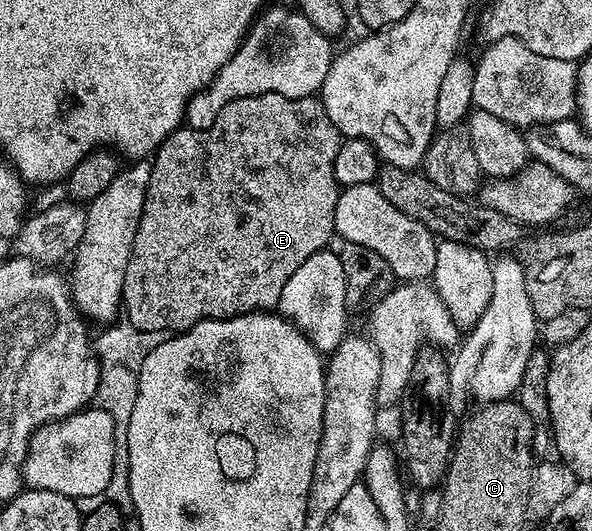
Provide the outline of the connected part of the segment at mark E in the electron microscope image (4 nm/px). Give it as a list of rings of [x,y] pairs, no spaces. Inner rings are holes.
[[[263,93],[234,99],[226,103],[222,111],[218,111],[218,119],[214,119],[208,129],[181,127],[173,131],[151,158],[150,187],[138,231],[134,235],[130,263],[126,267],[128,287],[132,287],[128,291],[140,297],[140,325],[144,325],[144,329],[176,329],[176,325],[194,327],[199,321],[221,321],[247,313],[275,310],[282,299],[282,287],[286,287],[286,279],[290,279],[290,275],[294,275],[294,271],[298,271],[298,267],[302,267],[310,255],[321,252],[327,246],[324,244],[333,239],[336,232],[335,204],[342,189],[334,175],[334,159],[340,150],[341,140],[340,131],[336,129],[330,115],[326,115],[326,107],[316,95],[287,97]]]

